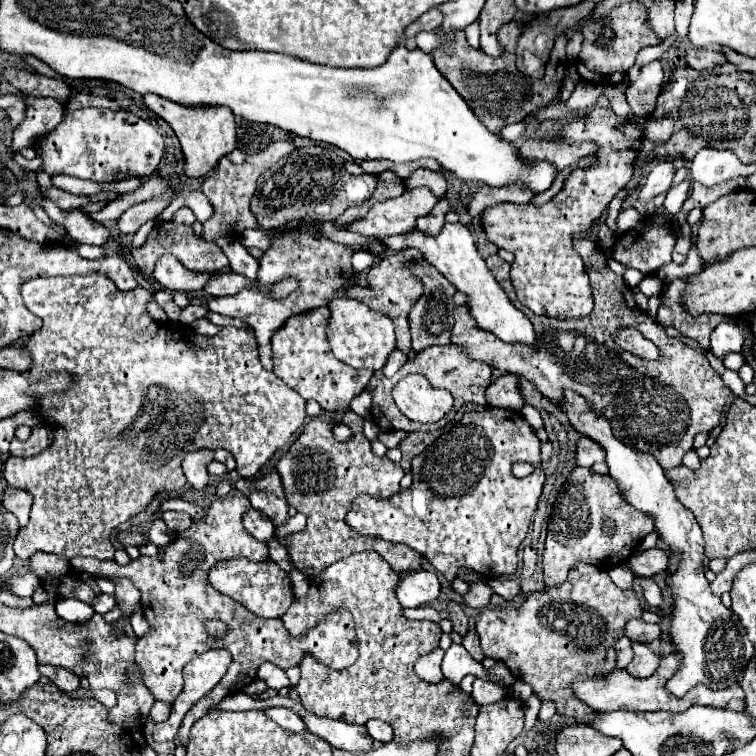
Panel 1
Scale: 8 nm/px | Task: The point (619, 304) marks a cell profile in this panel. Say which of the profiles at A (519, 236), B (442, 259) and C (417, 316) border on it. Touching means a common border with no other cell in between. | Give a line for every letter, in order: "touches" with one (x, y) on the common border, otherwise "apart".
A: touches (588, 282)
B: touches (501, 339)
C: touches (452, 324)

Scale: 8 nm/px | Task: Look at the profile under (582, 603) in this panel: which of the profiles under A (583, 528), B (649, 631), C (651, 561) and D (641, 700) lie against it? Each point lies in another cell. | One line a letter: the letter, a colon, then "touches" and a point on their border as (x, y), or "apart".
A: touches (572, 565)
B: touches (627, 622)
C: apart
D: touches (589, 675)

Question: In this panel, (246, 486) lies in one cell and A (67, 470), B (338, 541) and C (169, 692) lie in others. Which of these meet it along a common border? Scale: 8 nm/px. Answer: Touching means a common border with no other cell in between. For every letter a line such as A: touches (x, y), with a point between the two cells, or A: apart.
A: touches (251, 477)
B: touches (282, 486)
C: touches (246, 498)

